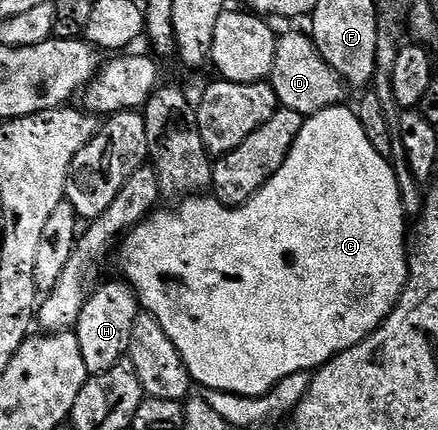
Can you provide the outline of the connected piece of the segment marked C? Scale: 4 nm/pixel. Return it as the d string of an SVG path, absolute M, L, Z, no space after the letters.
M340 104L330 106L321 112L310 115L304 121L301 132L297 136L297 140L293 144L293 148L289 152L289 156L285 160L285 164L281 164L281 168L272 178L259 190L249 201L243 206L222 206L213 196L188 196L178 203L179 206L175 210L175 214L171 210L156 209L151 214L135 226L132 230L128 230L123 235L117 246L117 255L119 254L119 270L122 281L126 282L135 292L135 297L139 299L140 307L146 313L152 314L161 324L161 328L165 328L165 336L169 336L169 340L173 340L173 344L177 348L177 352L181 356L181 360L185 364L185 368L191 374L192 383L203 385L204 391L223 390L227 394L236 394L237 396L245 396L246 398L260 398L261 395L267 394L281 380L285 380L294 374L305 374L314 372L320 366L324 366L331 358L336 358L341 352L345 352L349 348L353 348L357 344L361 344L371 335L375 329L385 321L395 310L396 304L399 302L403 290L407 286L407 259L409 257L409 218L401 204L401 192L399 185L395 179L395 167L388 159L383 158L377 152L377 148L373 148L373 144L369 144L369 136L365 136L365 128L361 128L361 120L357 120L354 109L350 105Z

